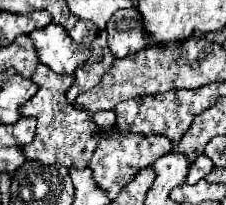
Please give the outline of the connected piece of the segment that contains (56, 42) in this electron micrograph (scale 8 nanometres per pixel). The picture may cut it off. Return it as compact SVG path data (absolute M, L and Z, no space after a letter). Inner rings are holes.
M48 24L30 34L38 60L58 74L72 74L82 62L90 58L90 50L72 42L66 30L58 24Z

